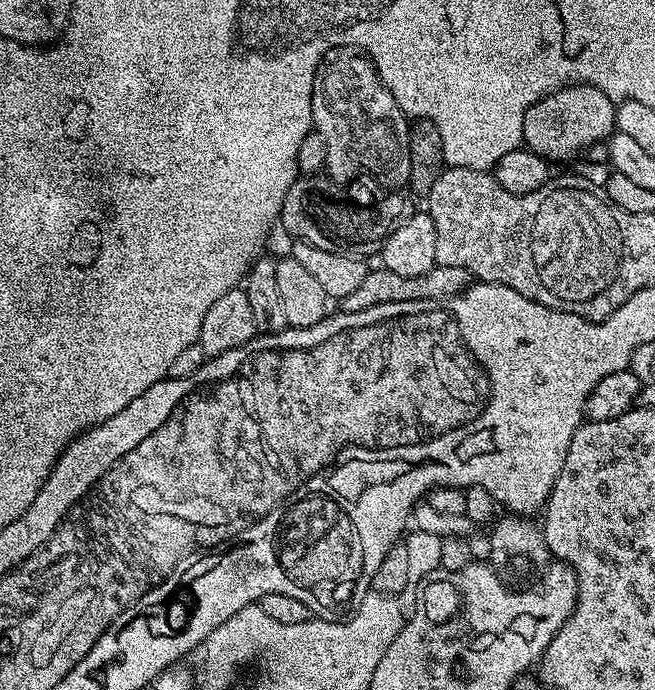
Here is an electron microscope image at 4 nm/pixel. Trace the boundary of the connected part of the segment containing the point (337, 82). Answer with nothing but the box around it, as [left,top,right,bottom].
[312,44,410,190]

